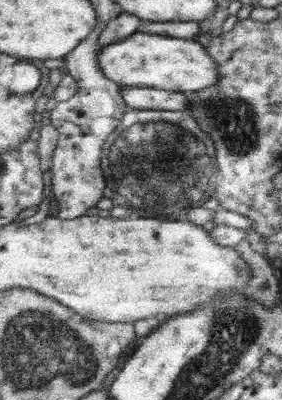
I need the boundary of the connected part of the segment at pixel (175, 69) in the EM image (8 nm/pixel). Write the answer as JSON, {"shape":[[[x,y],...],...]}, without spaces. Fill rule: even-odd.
{"shape":[[[140,31],[129,39],[107,46],[99,53],[99,65],[109,79],[127,87],[197,93],[215,86],[221,80],[217,61],[209,55],[208,49],[201,42]]]}

